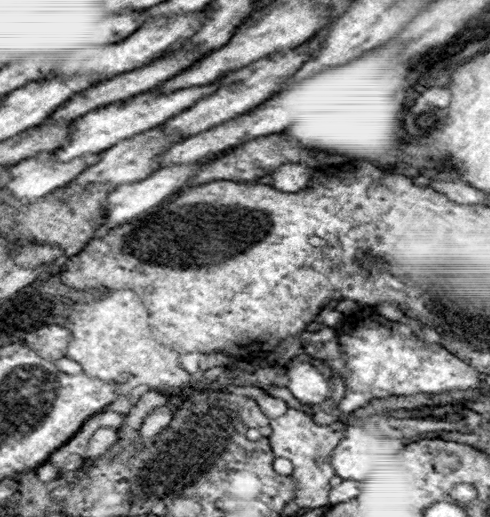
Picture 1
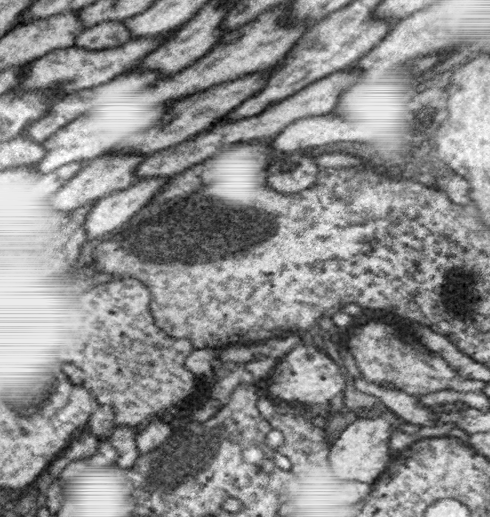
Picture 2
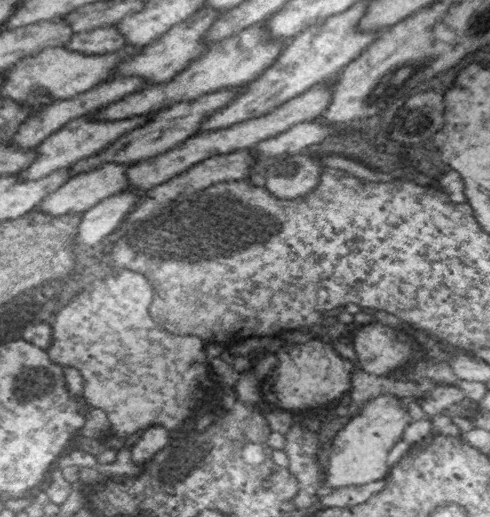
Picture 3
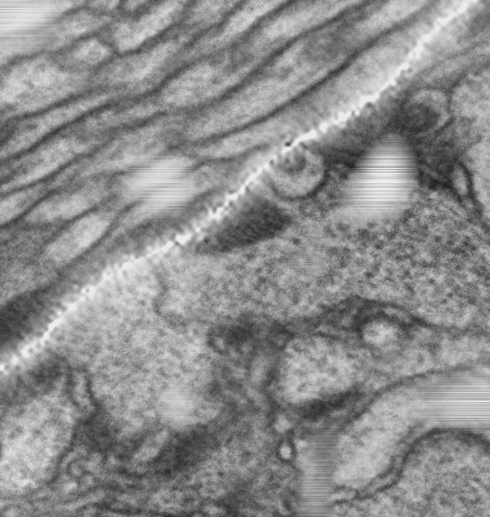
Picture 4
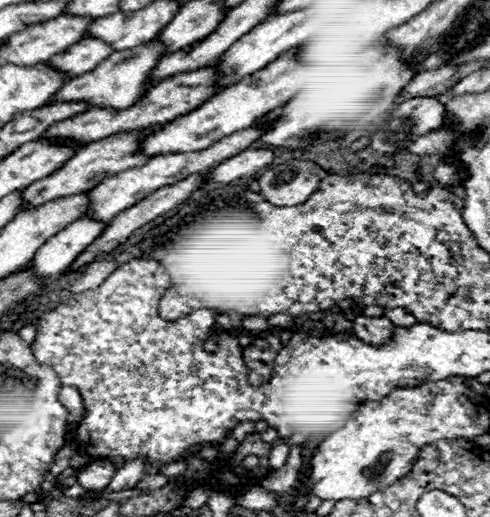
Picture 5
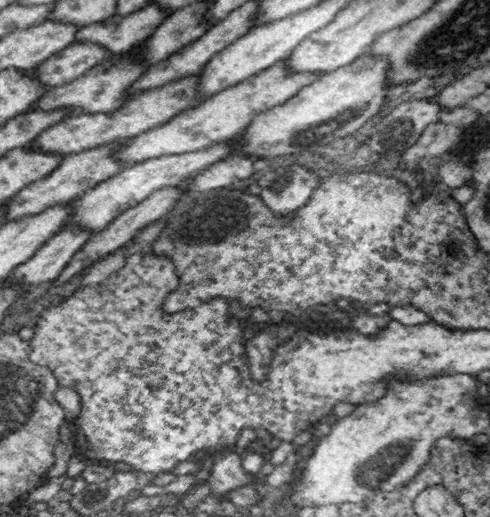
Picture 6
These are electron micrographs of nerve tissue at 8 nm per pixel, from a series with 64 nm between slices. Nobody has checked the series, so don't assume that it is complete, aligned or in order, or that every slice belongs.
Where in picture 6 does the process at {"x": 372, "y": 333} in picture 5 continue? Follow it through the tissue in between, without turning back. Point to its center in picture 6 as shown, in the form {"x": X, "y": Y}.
{"x": 368, "y": 324}

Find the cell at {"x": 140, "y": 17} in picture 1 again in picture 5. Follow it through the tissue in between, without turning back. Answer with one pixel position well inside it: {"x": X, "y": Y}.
{"x": 78, "y": 61}

